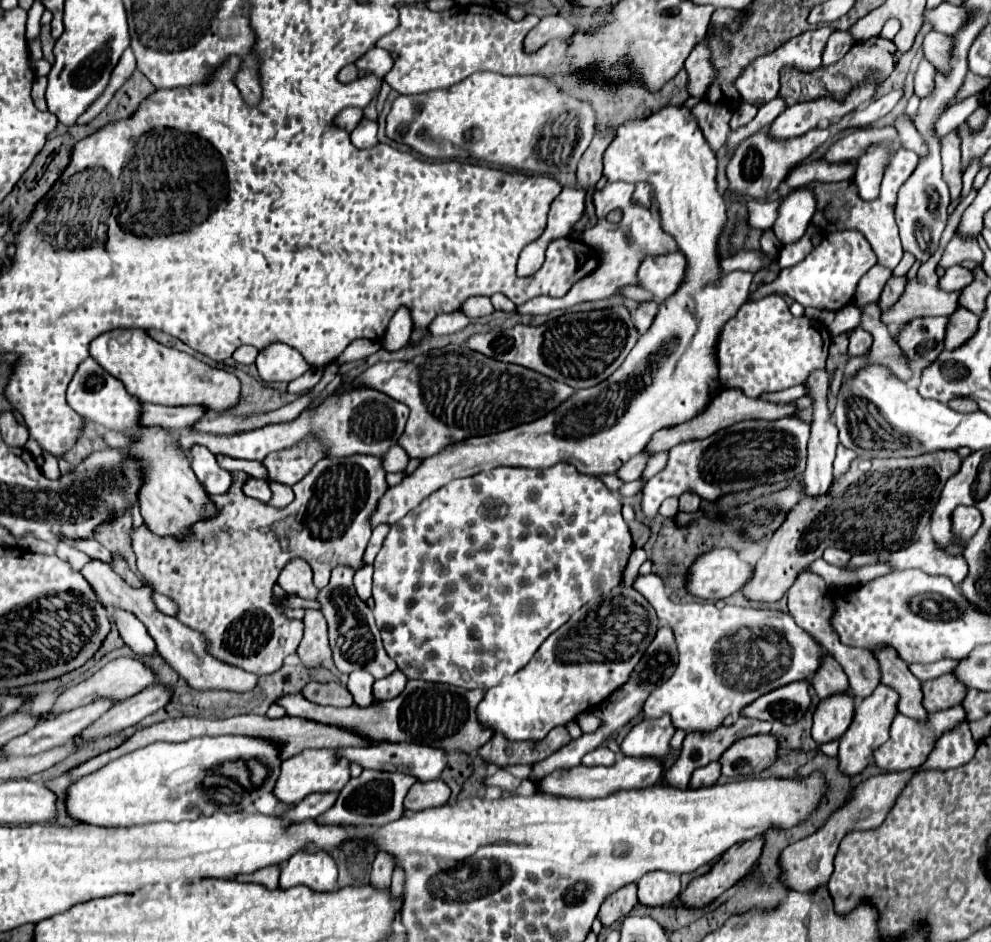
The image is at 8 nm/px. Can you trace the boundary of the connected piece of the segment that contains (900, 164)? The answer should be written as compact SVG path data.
M902 148L896 156L893 156L890 166L885 169L880 196L872 202L864 202L862 198L858 198L856 188L846 186L846 180L836 182L836 184L820 184L820 182L808 184L816 192L816 200L818 200L816 214L812 218L814 226L820 228L822 234L830 233L832 230L848 230L848 228L862 232L864 238L870 242L874 254L878 256L878 264L888 270L894 270L898 262L902 260L902 244L900 244L899 230L894 220L894 202L896 202L896 194L900 186L910 178L916 166L918 166L918 156Z

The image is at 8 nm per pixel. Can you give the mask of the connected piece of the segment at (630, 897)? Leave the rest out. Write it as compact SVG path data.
M628 884L624 888L620 888L616 894L606 898L606 902L602 904L602 908L598 912L598 920L602 922L602 926L612 926L616 920L630 914L630 910L636 904L638 904L636 884Z

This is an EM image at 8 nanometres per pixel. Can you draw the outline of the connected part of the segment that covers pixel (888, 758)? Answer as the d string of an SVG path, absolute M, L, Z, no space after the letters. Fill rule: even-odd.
M962 704L954 706L954 708L948 708L948 710L942 710L942 712L934 712L934 714L928 714L926 720L914 720L914 718L908 718L908 716L902 716L902 714L896 714L894 716L894 722L890 726L890 740L886 744L882 744L876 752L874 752L874 762L882 768L882 770L890 770L890 772L900 772L900 770L910 770L910 768L918 768L922 766L936 740L944 734L944 732L950 732L954 730L956 726L960 726L962 722L966 720L966 712L962 708Z

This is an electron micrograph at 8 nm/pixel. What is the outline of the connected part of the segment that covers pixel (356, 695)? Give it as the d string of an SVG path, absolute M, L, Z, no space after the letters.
M356 670L356 672L350 674L350 680L348 680L346 688L350 690L356 706L366 708L366 706L372 704L372 700L374 700L372 698L372 684L374 684L374 678L366 670Z

